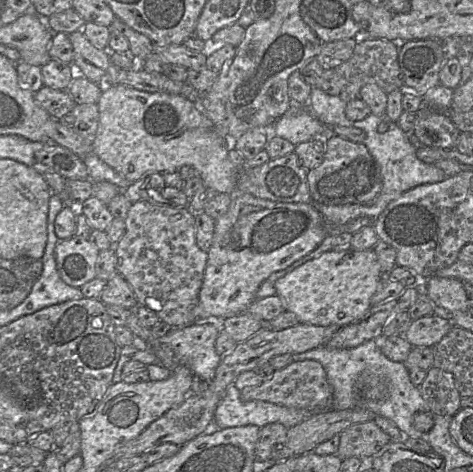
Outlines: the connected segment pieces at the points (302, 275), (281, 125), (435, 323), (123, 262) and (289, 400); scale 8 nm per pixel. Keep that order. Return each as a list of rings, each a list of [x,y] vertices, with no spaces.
[[[372,249],[327,251],[319,257],[297,267],[275,283],[276,295],[280,297],[285,311],[292,312],[300,323],[315,326],[346,326],[361,318],[371,307],[371,298],[377,290],[381,274]]]
[[[292,104],[274,123],[274,133],[295,146],[310,140],[327,141],[334,136],[330,127],[322,124],[307,106],[297,104]]]
[[[437,315],[424,316],[410,323],[402,337],[413,347],[432,347],[452,328],[448,318]]]
[[[139,200],[132,203],[125,222],[125,234],[114,245],[117,256],[117,273],[132,288],[139,305],[154,310],[159,319],[173,328],[184,328],[196,323],[195,309],[203,283],[208,254],[202,251],[195,240],[195,219],[187,207],[177,208],[169,204]]]
[[[315,360],[294,361],[281,370],[275,370],[272,377],[259,386],[243,388],[240,394],[243,401],[260,400],[287,408],[307,410],[313,414],[333,410],[332,388],[326,371]]]

